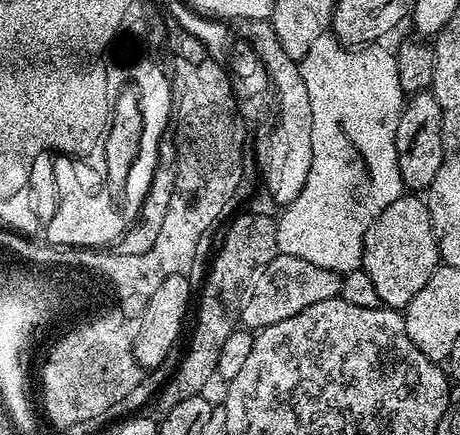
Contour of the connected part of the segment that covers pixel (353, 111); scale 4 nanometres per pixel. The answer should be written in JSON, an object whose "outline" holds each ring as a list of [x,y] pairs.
{"outline":[[[326,34],[315,38],[311,50],[299,62],[303,82],[307,82],[307,98],[311,98],[311,170],[307,170],[307,182],[303,190],[299,190],[299,198],[291,202],[282,212],[282,216],[276,217],[277,222],[277,250],[282,256],[294,256],[303,258],[303,262],[311,262],[314,266],[323,266],[327,270],[338,274],[344,274],[361,267],[361,255],[363,254],[363,242],[371,222],[391,206],[403,195],[403,185],[399,174],[399,162],[395,150],[395,130],[399,126],[401,109],[404,108],[407,94],[399,86],[399,70],[397,69],[397,57],[392,51],[381,46],[346,46],[332,34]]]}

